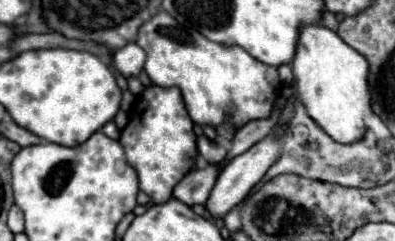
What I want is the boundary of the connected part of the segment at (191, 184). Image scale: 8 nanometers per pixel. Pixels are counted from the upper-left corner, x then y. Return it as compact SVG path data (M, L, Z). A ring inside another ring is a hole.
M207 164L205 168L201 170L195 170L195 172L189 172L175 188L173 188L173 198L181 200L183 204L187 206L193 206L193 204L203 204L207 198L209 198L209 192L217 180L217 172L219 168L217 166L211 166Z

